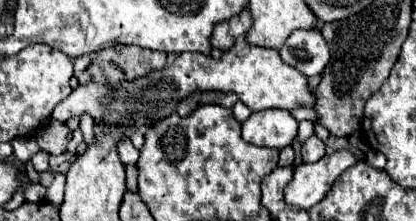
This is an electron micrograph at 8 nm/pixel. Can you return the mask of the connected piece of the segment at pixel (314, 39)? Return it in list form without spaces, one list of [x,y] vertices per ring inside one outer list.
[[[318,29],[292,31],[280,49],[280,57],[304,75],[320,75],[330,61],[330,49]]]

